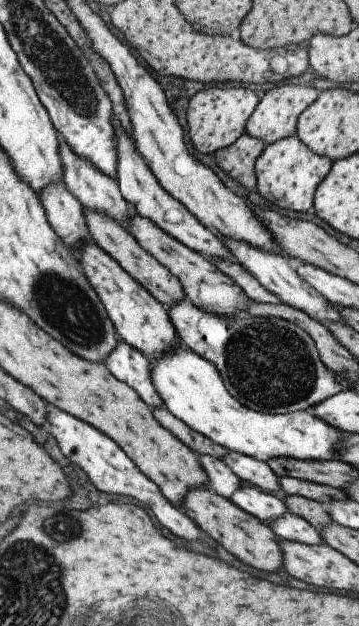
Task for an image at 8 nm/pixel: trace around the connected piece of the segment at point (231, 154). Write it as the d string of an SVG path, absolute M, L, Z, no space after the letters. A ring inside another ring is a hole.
M245 132L233 143L225 148L216 150L213 154L215 164L237 184L253 190L256 178L254 162L264 149L264 144Z

